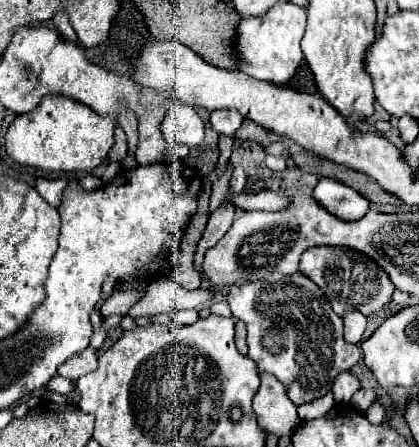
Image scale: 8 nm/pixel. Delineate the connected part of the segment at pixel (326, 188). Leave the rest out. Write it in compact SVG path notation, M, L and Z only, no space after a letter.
M321 177L313 191L313 197L317 197L317 201L325 205L329 213L345 221L361 219L369 211L369 201L361 193L333 179Z

